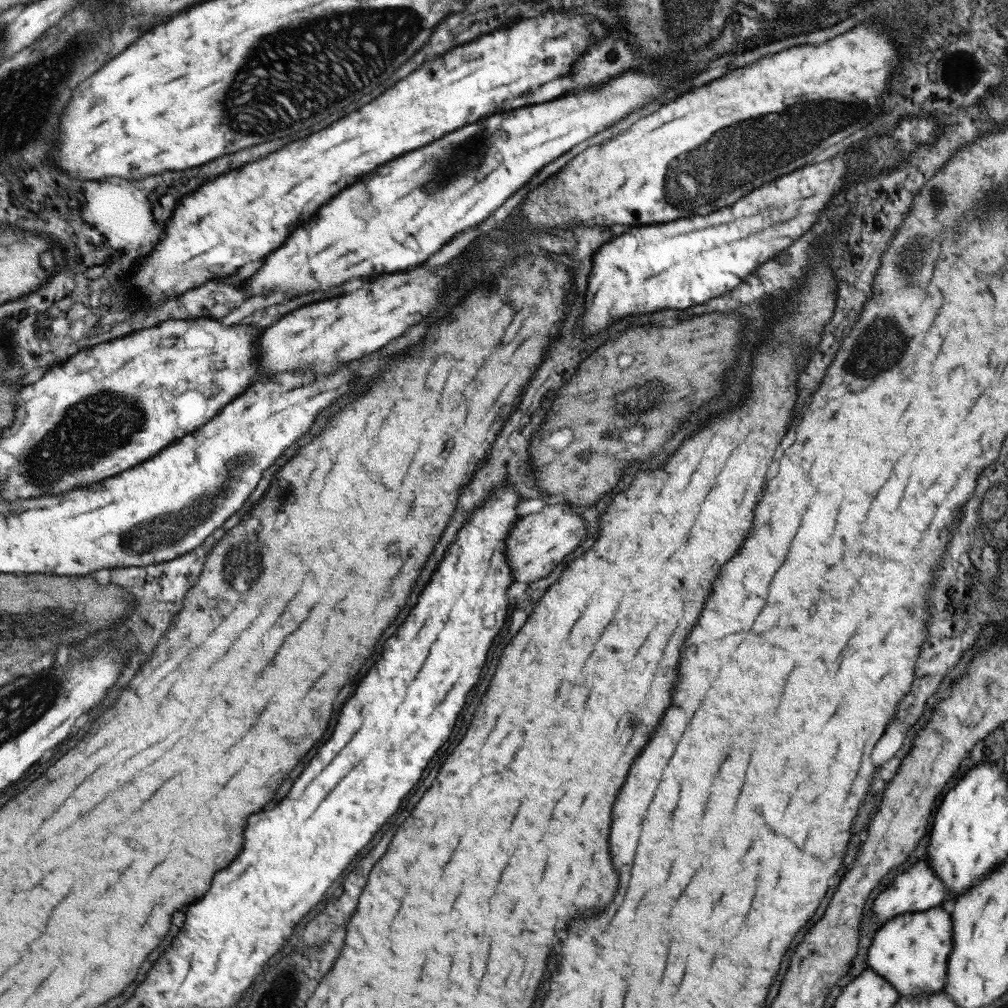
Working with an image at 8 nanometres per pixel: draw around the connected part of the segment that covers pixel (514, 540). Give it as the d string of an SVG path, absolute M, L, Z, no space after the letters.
M565 502L546 505L537 513L519 516L504 544L505 560L512 569L514 582L529 585L545 578L577 544L581 544L585 531L584 520L576 513L576 507Z

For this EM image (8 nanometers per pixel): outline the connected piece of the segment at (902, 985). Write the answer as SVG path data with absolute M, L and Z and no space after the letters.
M941 907L894 916L876 929L867 949L867 966L893 984L900 997L918 995L921 988L925 988L927 994L937 992L945 986L951 927L950 913Z

